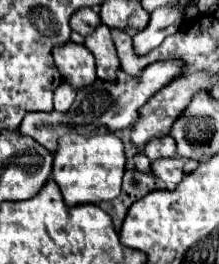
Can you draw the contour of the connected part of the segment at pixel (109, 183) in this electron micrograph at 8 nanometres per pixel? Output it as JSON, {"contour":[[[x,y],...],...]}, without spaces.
{"contour":[[[97,127],[89,137],[63,135],[53,161],[53,179],[59,185],[67,205],[99,203],[115,199],[121,193],[121,179],[125,173],[123,141],[107,127]]]}

